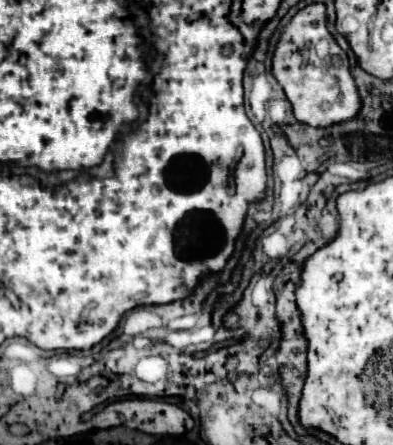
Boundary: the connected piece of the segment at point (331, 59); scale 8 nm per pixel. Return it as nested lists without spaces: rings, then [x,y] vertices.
[[[307,5],[285,25],[271,59],[273,77],[283,87],[297,121],[327,127],[347,121],[359,111],[359,95],[351,73],[347,71],[347,55],[339,49],[325,25],[325,7]]]

